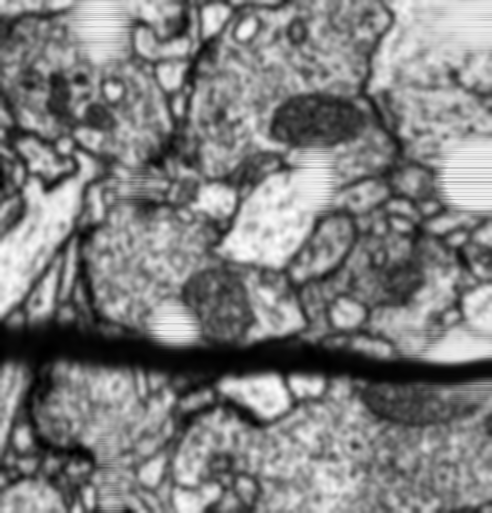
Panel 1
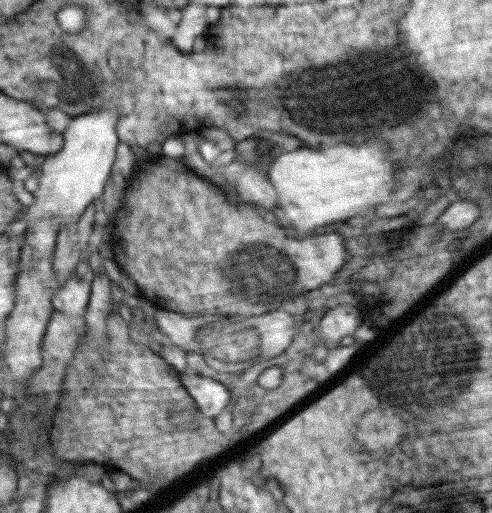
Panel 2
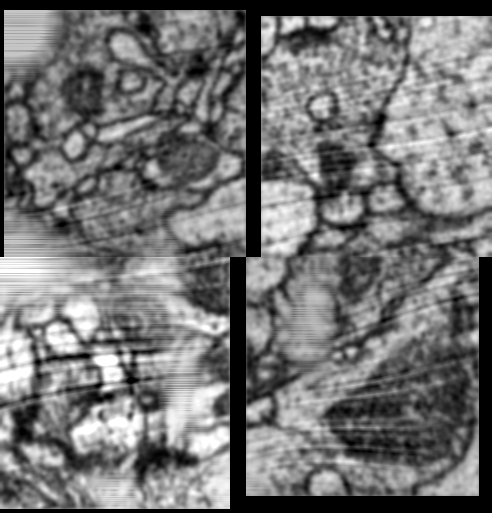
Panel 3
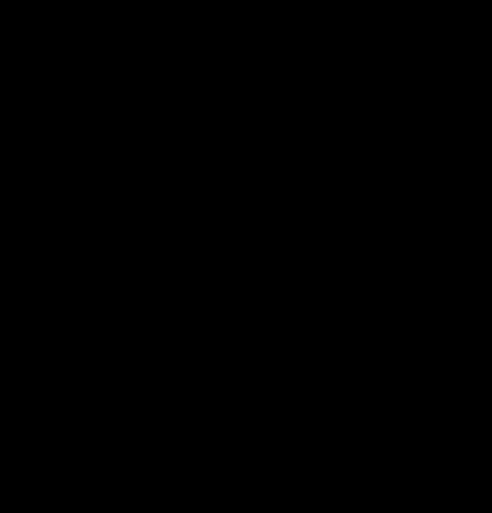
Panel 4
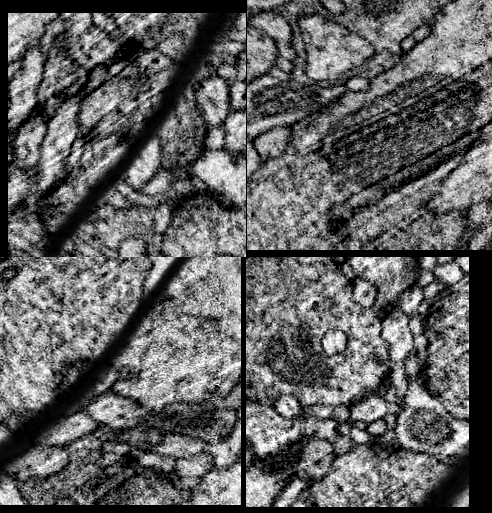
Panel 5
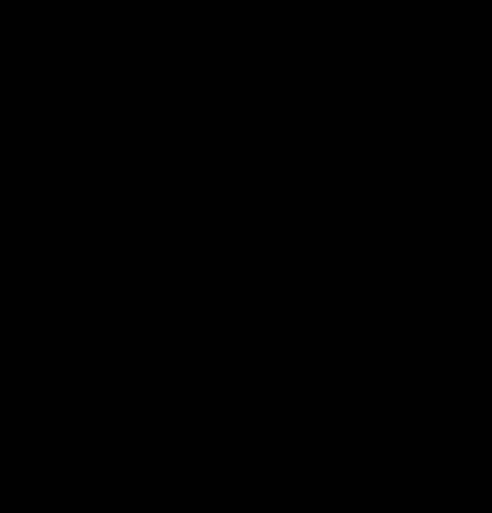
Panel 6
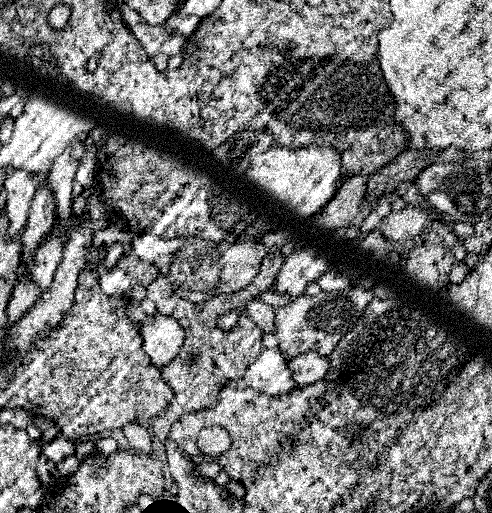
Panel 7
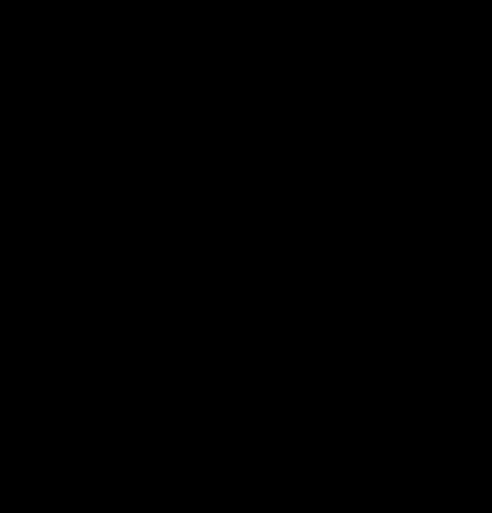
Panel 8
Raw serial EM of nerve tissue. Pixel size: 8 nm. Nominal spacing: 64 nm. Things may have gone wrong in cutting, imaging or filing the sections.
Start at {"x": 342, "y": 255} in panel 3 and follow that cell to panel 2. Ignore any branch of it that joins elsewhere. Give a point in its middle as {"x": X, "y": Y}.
{"x": 415, "y": 177}

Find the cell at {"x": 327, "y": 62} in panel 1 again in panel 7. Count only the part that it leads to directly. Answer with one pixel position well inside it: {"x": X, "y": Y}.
{"x": 322, "y": 72}

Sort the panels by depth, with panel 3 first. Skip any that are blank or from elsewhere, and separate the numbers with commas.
3, 5, 1, 7, 2

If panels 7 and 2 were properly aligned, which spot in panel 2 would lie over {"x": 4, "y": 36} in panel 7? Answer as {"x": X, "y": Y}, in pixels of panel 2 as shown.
{"x": 20, "y": 38}

